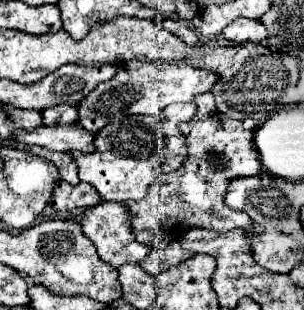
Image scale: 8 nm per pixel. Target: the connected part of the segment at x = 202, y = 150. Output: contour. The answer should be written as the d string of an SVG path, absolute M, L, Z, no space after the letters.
M213 114L209 120L193 120L193 122L185 122L181 126L185 138L187 138L187 160L183 162L183 166L175 172L169 174L161 174L151 186L149 192L143 200L135 202L129 200L125 202L125 206L131 212L131 226L135 232L141 230L157 230L157 232L183 232L187 228L211 228L217 232L227 232L227 230L247 230L247 244L253 246L257 240L255 228L251 226L251 218L247 218L247 214L237 212L227 208L225 204L225 194L227 194L227 186L231 184L231 180L241 178L241 176L251 176L251 174L259 174L261 172L261 162L257 156L257 150L253 146L253 132L243 128L243 124L239 120L227 118L225 114Z

